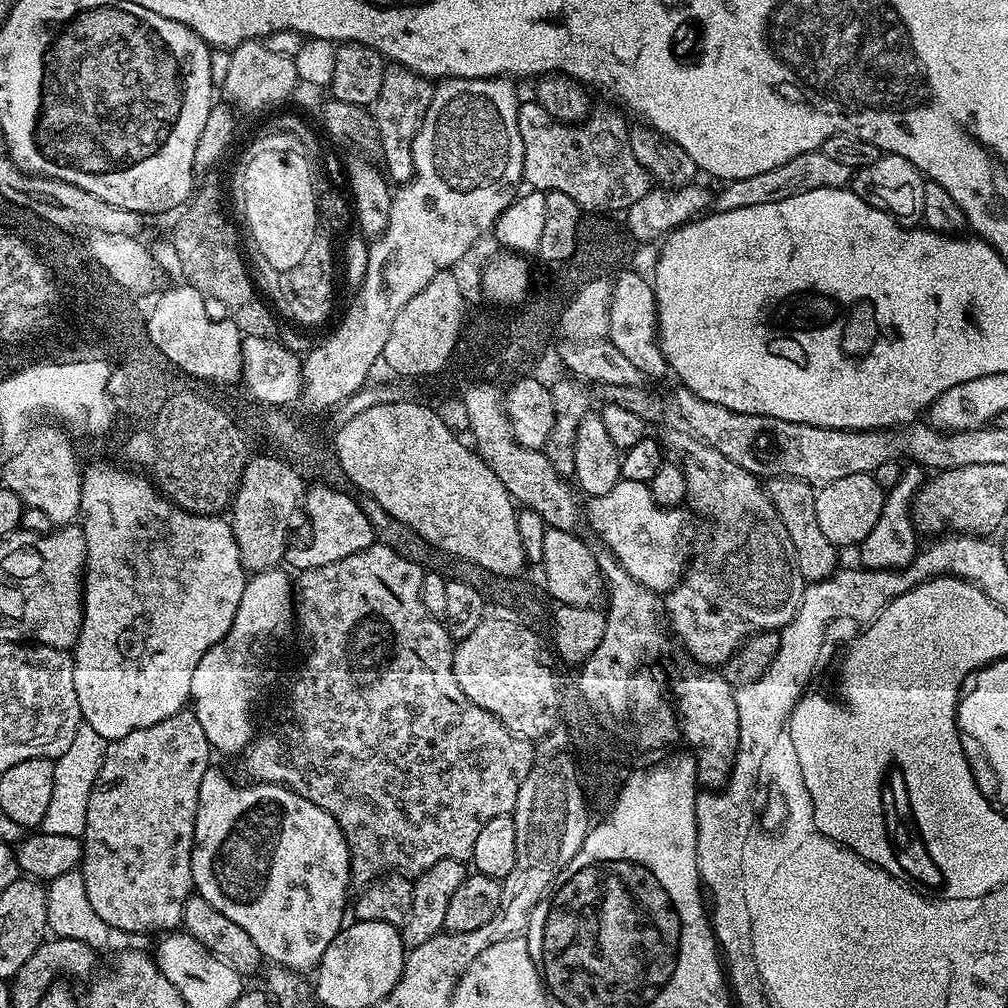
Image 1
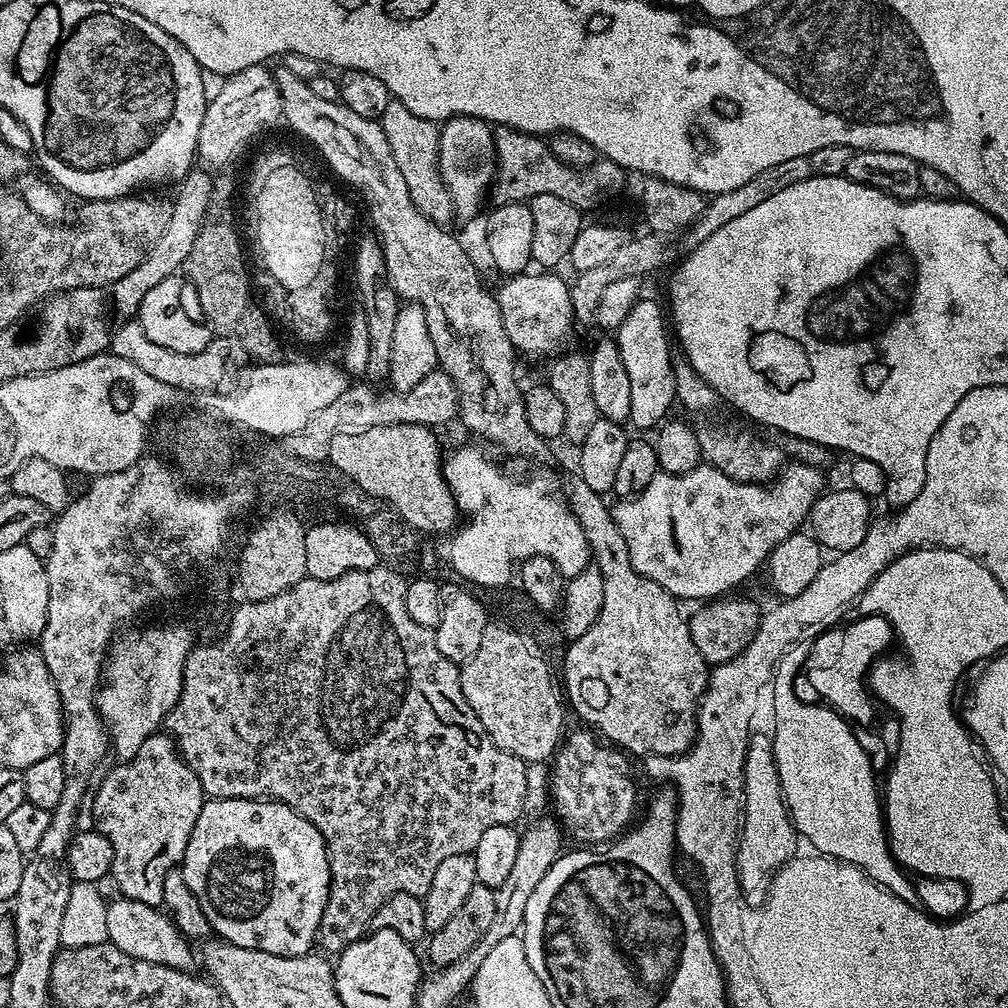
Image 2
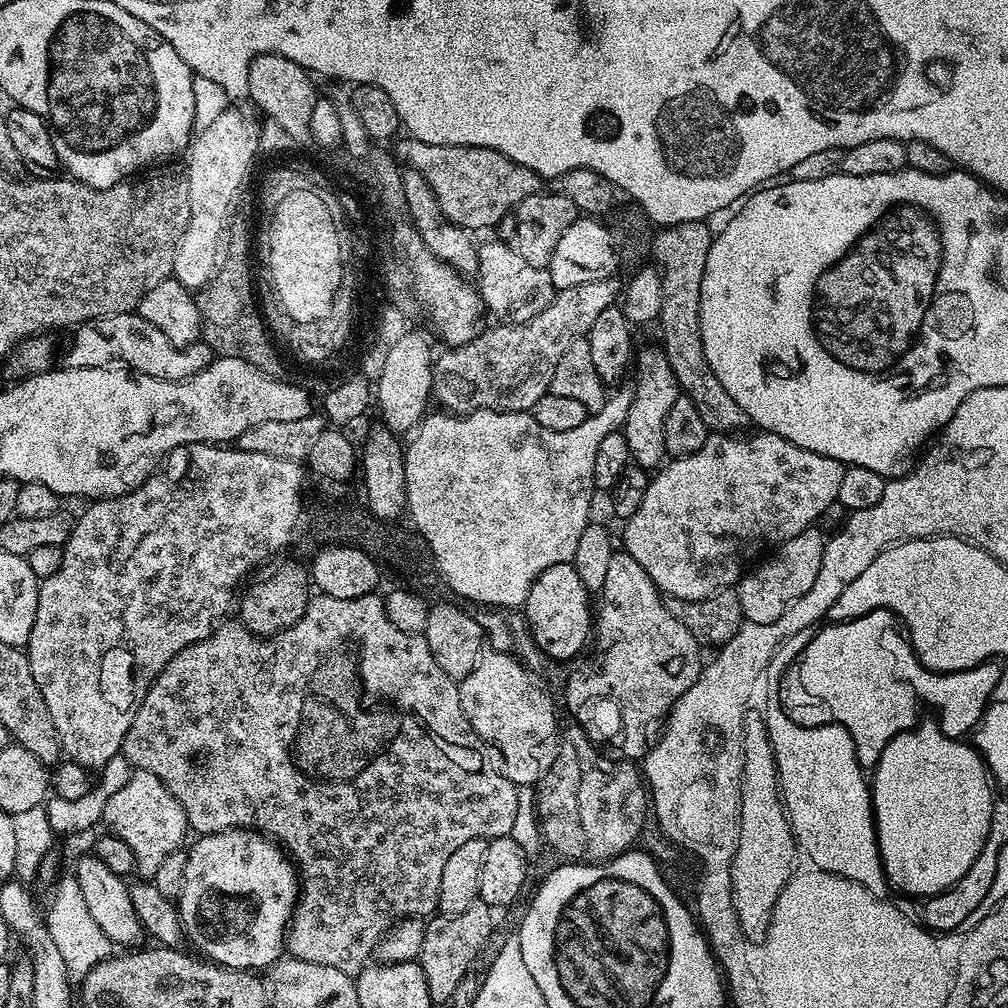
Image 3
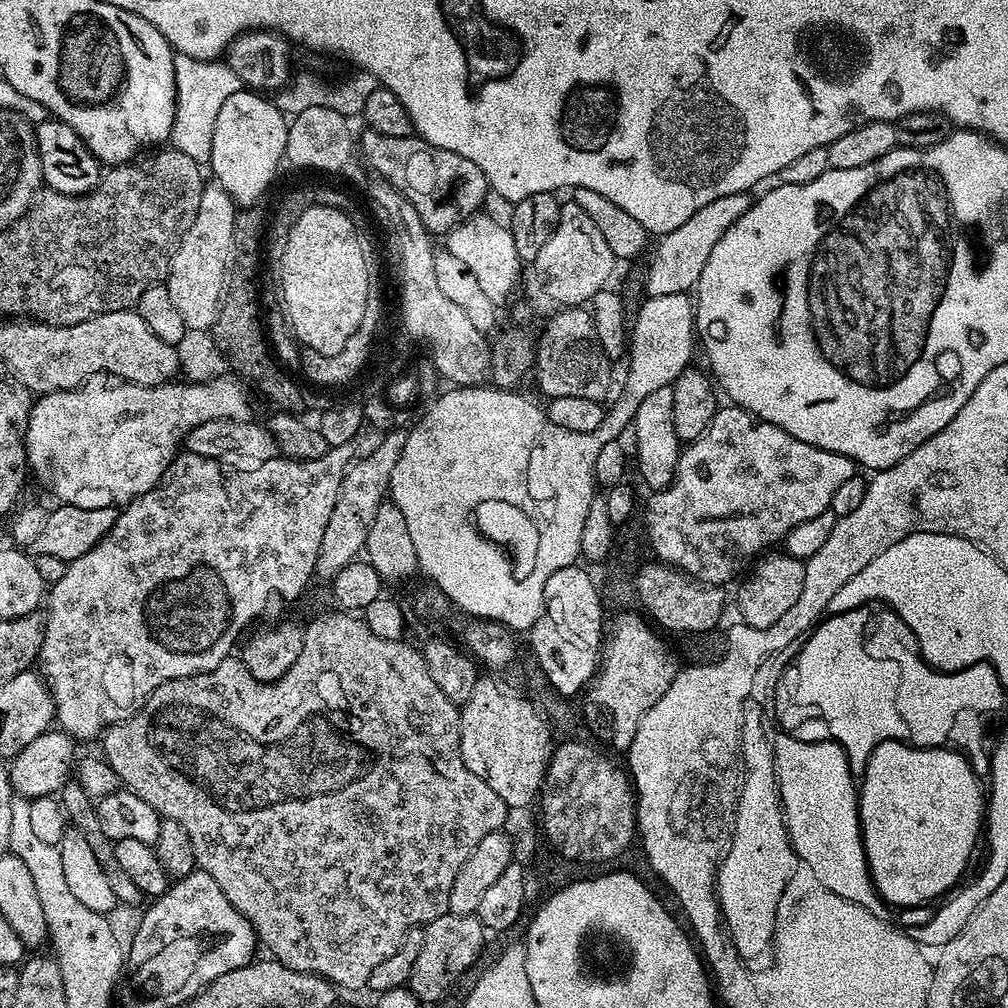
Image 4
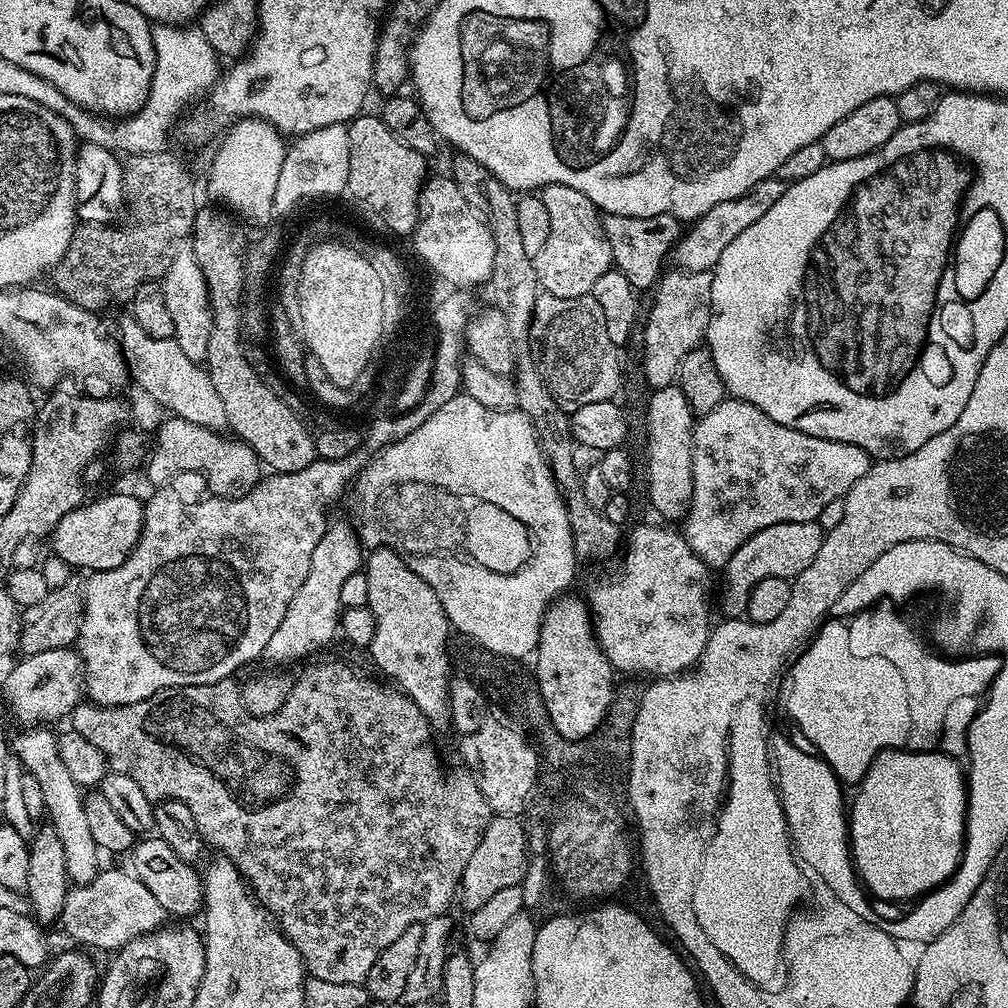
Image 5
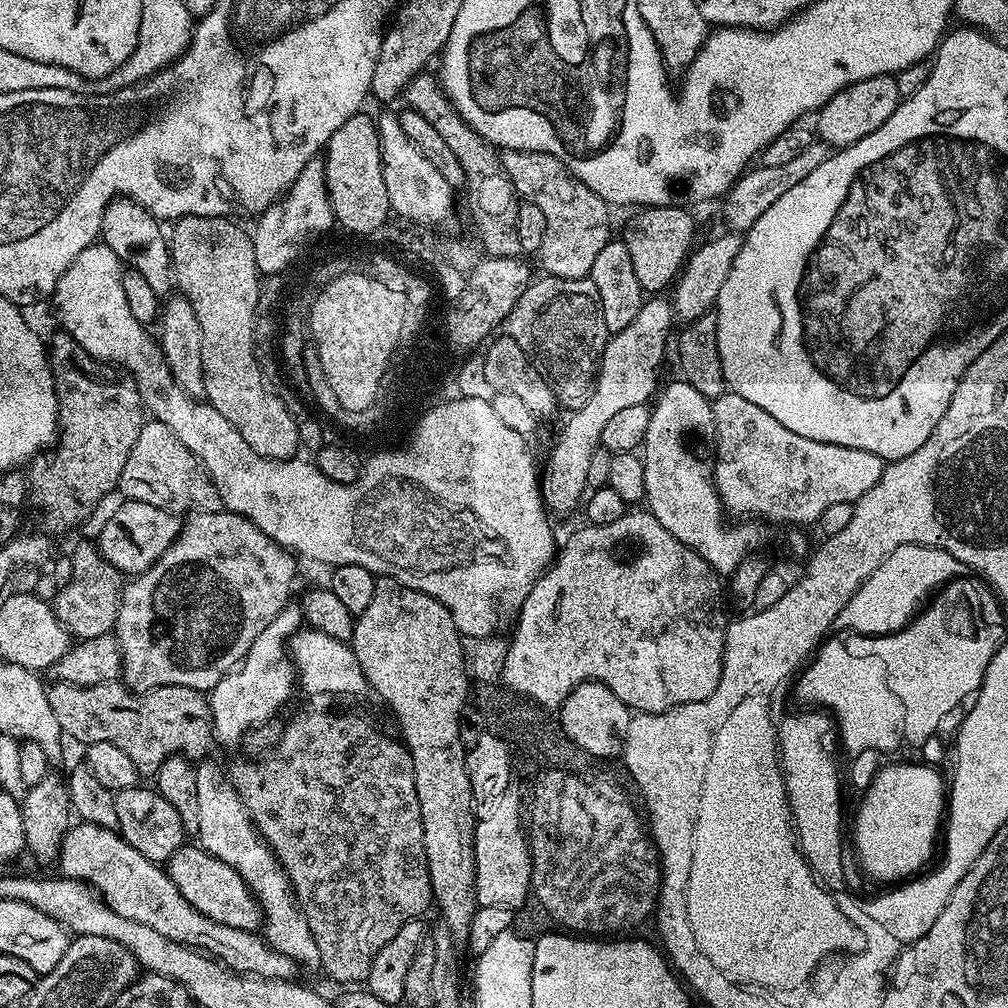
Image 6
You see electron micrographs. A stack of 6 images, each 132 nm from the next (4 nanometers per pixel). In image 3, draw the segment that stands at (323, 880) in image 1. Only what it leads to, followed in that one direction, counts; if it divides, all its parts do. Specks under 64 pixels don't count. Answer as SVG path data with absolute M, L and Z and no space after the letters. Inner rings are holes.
M228 828L224 832L210 832L199 837L200 840L193 848L187 849L188 861L186 862L186 878L178 897L178 909L181 922L184 926L185 937L197 948L195 951L201 957L207 958L213 964L219 964L221 968L235 968L237 970L260 970L256 968L271 969L278 960L285 955L286 937L288 926L292 922L292 911L300 898L300 885L302 883L298 869L291 859L286 855L285 849L275 839L261 834L256 830L247 828Z

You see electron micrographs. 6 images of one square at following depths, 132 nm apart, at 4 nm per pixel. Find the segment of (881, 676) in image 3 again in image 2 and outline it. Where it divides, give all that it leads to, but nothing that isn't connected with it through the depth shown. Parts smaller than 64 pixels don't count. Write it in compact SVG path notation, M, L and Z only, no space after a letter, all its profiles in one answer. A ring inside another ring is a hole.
M883 616L855 619L849 619L816 637L816 652L812 652L812 684L816 684L816 688L820 688L820 692L836 704L836 708L848 712L848 716L868 720L868 716L872 716L872 704L868 704L870 689L866 683L868 670L891 649L888 647L894 644L894 633Z

